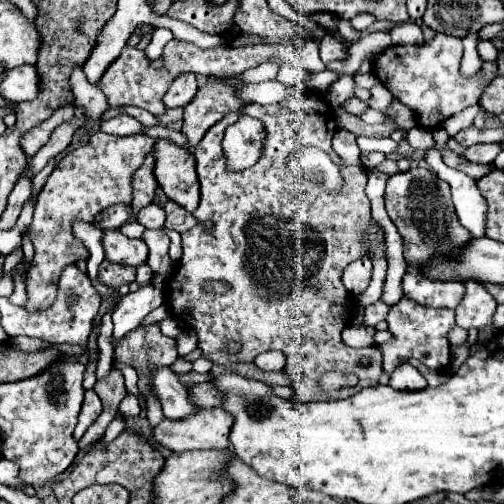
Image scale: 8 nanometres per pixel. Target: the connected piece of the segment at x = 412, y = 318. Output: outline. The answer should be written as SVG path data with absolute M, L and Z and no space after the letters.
M402 297L402 301L394 307L390 307L390 313L386 317L388 329L394 333L394 339L390 343L378 345L378 349L384 355L384 373L392 373L404 359L420 359L426 367L444 371L450 365L450 343L446 339L448 331L456 325L454 323L454 311L452 309L432 309L432 307L420 307L412 299Z

